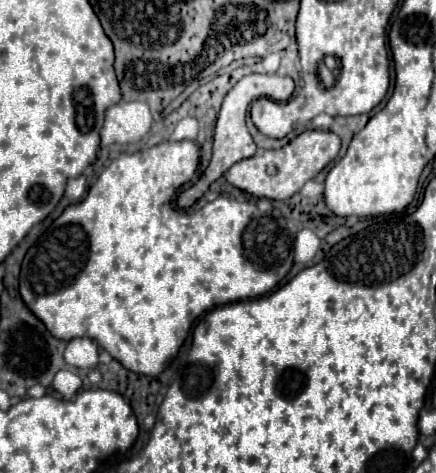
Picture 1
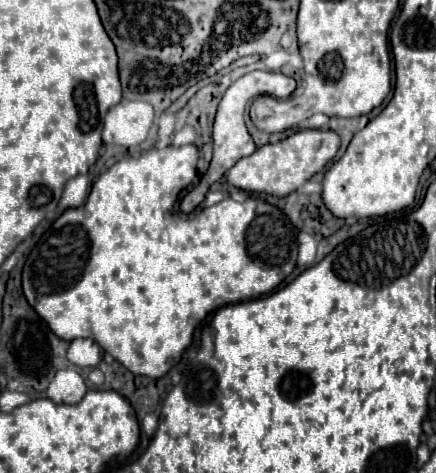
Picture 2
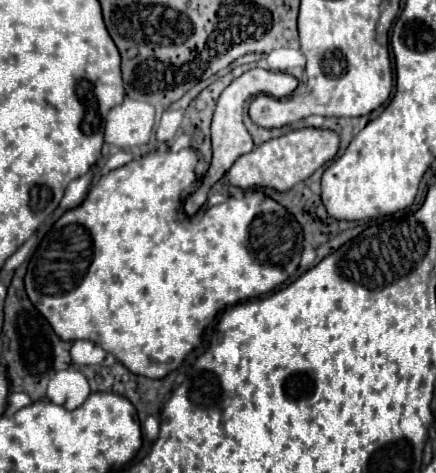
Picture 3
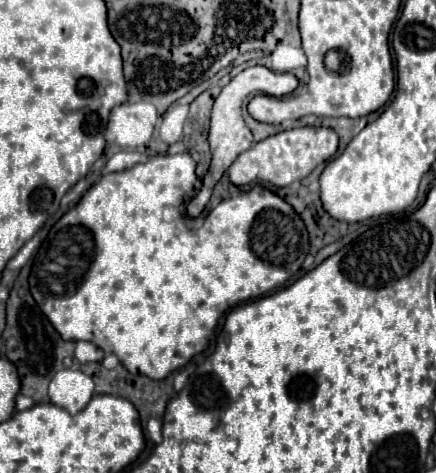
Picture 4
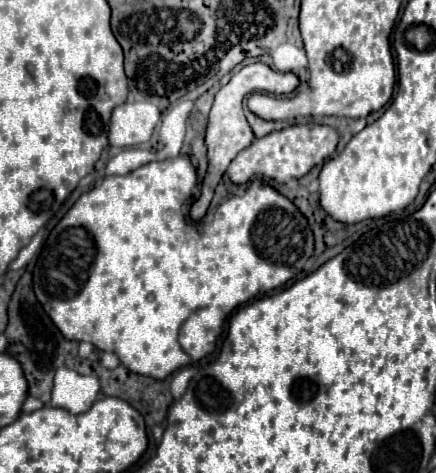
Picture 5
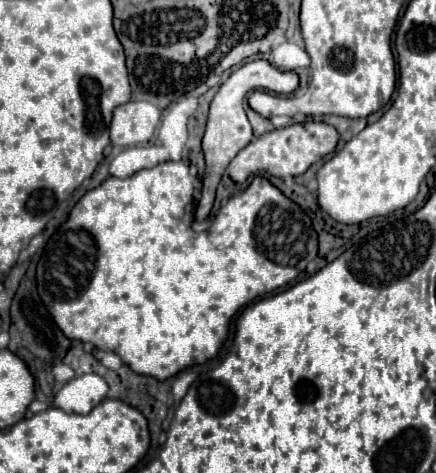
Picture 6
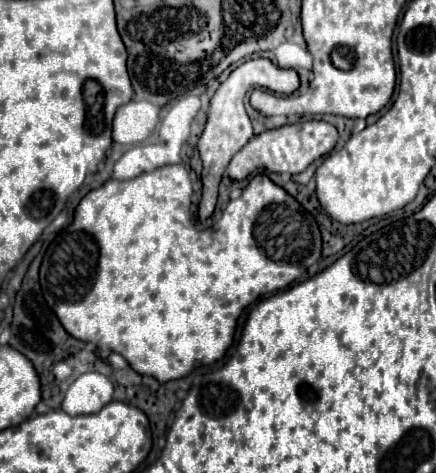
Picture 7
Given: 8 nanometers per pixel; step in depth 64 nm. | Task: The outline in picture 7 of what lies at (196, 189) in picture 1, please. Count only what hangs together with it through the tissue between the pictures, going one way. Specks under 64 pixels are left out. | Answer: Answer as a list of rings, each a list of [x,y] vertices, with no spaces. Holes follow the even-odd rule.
[[[254,58],[254,60],[246,60],[236,70],[232,70],[230,76],[218,86],[218,90],[214,92],[214,96],[210,100],[206,128],[204,128],[204,132],[202,132],[200,140],[198,140],[200,160],[204,162],[204,170],[202,170],[204,192],[202,192],[202,200],[200,200],[200,206],[198,206],[198,220],[200,222],[206,222],[214,212],[216,198],[218,198],[218,186],[220,186],[220,180],[222,180],[222,174],[224,174],[228,162],[232,160],[232,156],[238,150],[244,148],[244,144],[254,134],[252,122],[250,122],[246,110],[242,108],[242,102],[244,102],[244,94],[250,88],[256,88],[256,86],[258,88],[268,88],[268,90],[278,92],[278,94],[292,94],[294,90],[298,90],[300,82],[298,82],[296,70],[280,68],[268,58]]]

